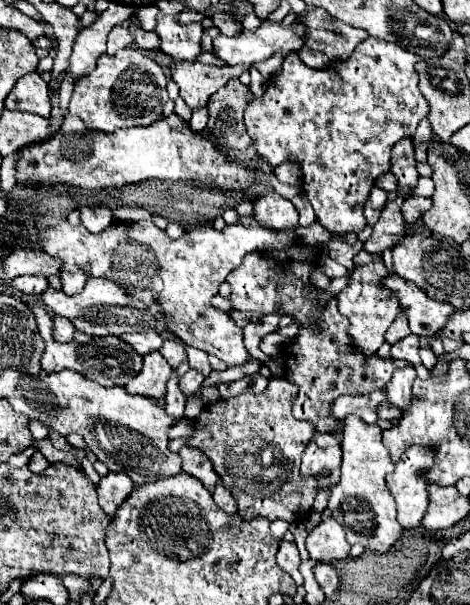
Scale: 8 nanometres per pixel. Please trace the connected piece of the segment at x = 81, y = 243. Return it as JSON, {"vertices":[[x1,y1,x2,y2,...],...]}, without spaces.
{"vertices":[[61,220,57,226,35,226,37,232,37,242,43,252,49,256,57,258,63,262,61,272,57,274,61,280,61,290,65,294,79,294,89,278,105,278,111,282,117,282,123,292,127,294,129,300,139,300,147,306,159,304,161,314,165,314,165,326,167,332,177,336,183,344,195,346,205,350,207,354,217,356,225,364,243,364,249,356,249,352,243,346,243,332,235,322,221,310,211,306,211,298,219,292,219,286,225,282,227,274,237,268,243,260,243,256,251,250,279,250,285,248,289,242,295,242,295,234,287,230,269,230,261,226,225,226,225,230,215,230,211,224,207,226,197,226,189,232,185,232,179,240,171,240,165,230,157,228,153,222,143,220,143,222,113,222,107,230,101,234,89,232,83,224,71,226,67,220]]}

